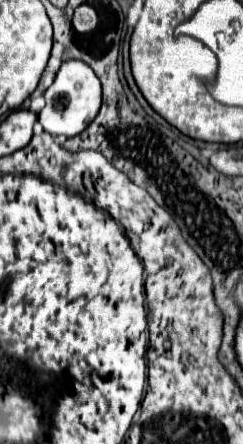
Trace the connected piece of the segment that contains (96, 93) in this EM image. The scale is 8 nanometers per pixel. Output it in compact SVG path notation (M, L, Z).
M72 59L72 61L62 63L60 71L56 73L54 83L48 87L44 97L46 97L46 105L38 113L38 121L44 127L44 131L54 135L54 137L56 135L76 137L96 117L96 113L100 109L100 103L102 103L102 89L100 89L100 81L94 75L94 71L84 61L74 61Z

